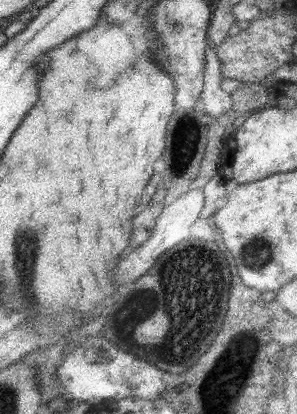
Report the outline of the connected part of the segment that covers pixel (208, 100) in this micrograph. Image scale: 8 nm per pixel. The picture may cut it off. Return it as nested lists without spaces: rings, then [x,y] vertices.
[[[211,47],[205,53],[203,87],[198,102],[203,107],[203,111],[210,116],[217,118],[227,113],[233,105],[230,94],[219,88],[222,78],[220,77],[220,61],[218,60],[216,50]]]

